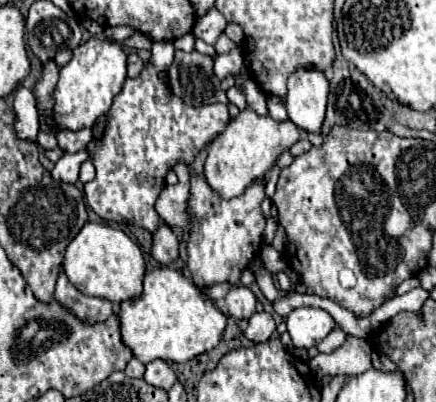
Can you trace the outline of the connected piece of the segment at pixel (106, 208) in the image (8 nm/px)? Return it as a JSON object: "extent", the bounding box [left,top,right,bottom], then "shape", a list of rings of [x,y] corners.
{"extent":[84,41,230,233],"shape":[[[172,41],[153,42],[151,59],[138,77],[126,79],[120,95],[116,95],[102,137],[94,137],[86,151],[96,167],[96,177],[84,183],[84,195],[90,209],[104,221],[130,223],[154,233],[164,219],[156,213],[154,203],[166,185],[166,175],[176,163],[190,165],[198,151],[210,143],[230,121],[224,103],[204,107],[188,107],[172,93],[166,77],[168,63],[174,59]]]}

